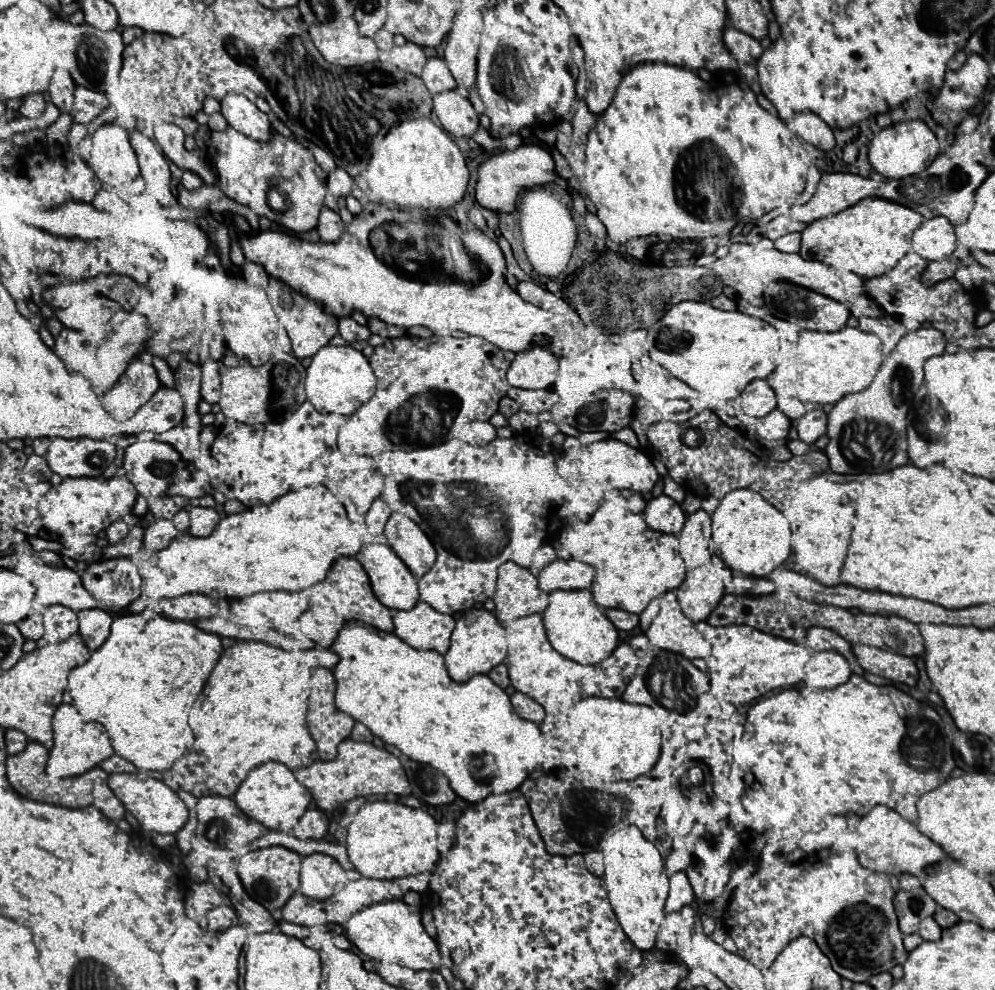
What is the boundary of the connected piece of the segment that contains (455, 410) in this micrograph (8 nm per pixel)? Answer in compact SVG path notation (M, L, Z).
M406 334L400 338L386 338L382 346L374 348L370 366L378 378L378 390L352 416L346 416L346 422L338 432L338 448L344 454L370 456L384 450L436 446L438 442L444 442L458 424L466 424L470 420L490 420L490 416L498 412L500 398L504 398L510 390L510 384L506 382L510 362L506 362L500 348L478 336L446 336L440 340L434 336L420 338Z

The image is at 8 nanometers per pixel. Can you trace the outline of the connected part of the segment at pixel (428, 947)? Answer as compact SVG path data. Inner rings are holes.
M402 900L378 902L362 908L346 922L348 940L368 958L384 964L400 964L412 970L438 970L440 968L440 950L438 944L420 922L420 906L404 904Z

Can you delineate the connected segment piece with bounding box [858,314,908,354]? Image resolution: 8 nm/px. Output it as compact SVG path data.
M880 316L880 318L860 318L858 328L864 332L872 332L882 340L882 352L890 354L898 340L908 332L894 316Z

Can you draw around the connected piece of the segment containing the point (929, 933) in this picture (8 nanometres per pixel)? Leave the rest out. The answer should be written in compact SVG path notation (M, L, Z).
M924 918L920 922L920 936L924 940L938 940L942 938L942 928L938 926L938 922L934 922L934 918Z

